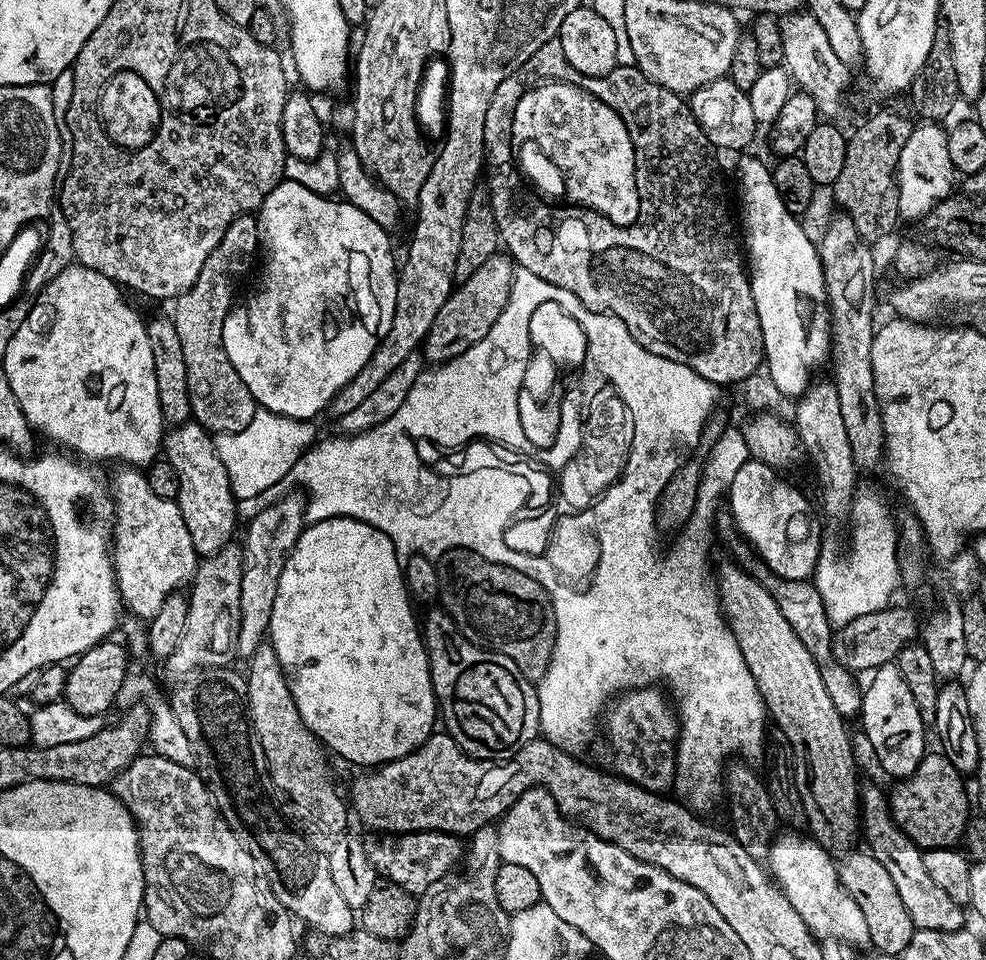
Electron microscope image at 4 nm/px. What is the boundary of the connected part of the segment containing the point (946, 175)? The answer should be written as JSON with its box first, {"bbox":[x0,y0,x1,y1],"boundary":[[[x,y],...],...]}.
{"bbox":[896,122,954,221],"boundary":[[[924,122],[920,125],[913,127],[910,138],[906,138],[906,146],[902,146],[902,158],[898,158],[896,167],[898,206],[905,221],[907,219],[923,221],[935,204],[942,202],[954,192],[952,188],[954,169],[947,146],[947,131],[936,122]]]}

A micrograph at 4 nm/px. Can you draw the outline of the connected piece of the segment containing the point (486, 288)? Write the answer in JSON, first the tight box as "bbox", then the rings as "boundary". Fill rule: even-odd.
{"bbox":[423,254,513,366],"boundary":[[[495,254],[487,258],[474,274],[470,274],[470,278],[459,281],[446,298],[446,302],[442,302],[442,310],[438,310],[438,318],[434,318],[434,326],[430,326],[428,336],[424,339],[423,359],[432,366],[444,364],[447,360],[458,358],[458,354],[474,346],[474,342],[486,338],[486,334],[490,334],[490,326],[498,322],[498,314],[506,310],[513,275],[512,257],[507,254]]]}

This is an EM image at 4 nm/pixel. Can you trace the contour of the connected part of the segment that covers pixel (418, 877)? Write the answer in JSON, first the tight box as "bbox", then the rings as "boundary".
{"bbox":[368,832,466,894],"boundary":[[[401,832],[399,834],[380,834],[375,839],[376,841],[368,844],[368,857],[377,877],[394,882],[398,886],[402,886],[402,890],[413,894],[425,892],[427,888],[434,886],[434,882],[455,873],[466,851],[461,837],[451,832]]]}

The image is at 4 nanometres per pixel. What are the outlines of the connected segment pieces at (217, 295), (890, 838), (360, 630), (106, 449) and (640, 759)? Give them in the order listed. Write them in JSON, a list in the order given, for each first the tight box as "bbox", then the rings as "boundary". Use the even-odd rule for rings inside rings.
[{"bbox":[170,214,262,434],"boundary":[[[245,214],[234,218],[234,222],[226,226],[222,242],[210,250],[210,258],[206,258],[194,284],[188,292],[176,297],[176,313],[171,313],[170,316],[176,323],[176,333],[182,342],[186,383],[192,407],[191,419],[212,434],[246,430],[258,410],[256,400],[250,390],[246,390],[246,382],[238,378],[238,370],[234,370],[230,358],[226,358],[222,326],[230,319],[231,312],[228,311],[232,308],[232,295],[235,294],[240,279],[251,270],[256,248],[258,252],[261,244],[262,233],[255,215]]]},{"bbox":[860,788,965,932],"boundary":[[[864,788],[860,801],[862,813],[862,836],[868,839],[867,851],[872,853],[886,871],[890,878],[894,878],[894,886],[898,886],[898,894],[902,897],[902,906],[906,906],[906,914],[910,914],[913,929],[919,930],[946,930],[947,932],[958,932],[965,927],[965,909],[942,886],[937,886],[934,878],[926,871],[926,862],[922,855],[921,845],[905,834],[896,825],[892,818],[892,805],[886,792],[880,788]]]},{"bbox":[270,517,438,766],"boundary":[[[332,517],[326,518],[324,521],[318,521],[316,523],[309,523],[305,527],[304,532],[298,538],[298,542],[294,546],[294,550],[288,556],[286,566],[282,566],[282,578],[278,578],[278,594],[274,594],[274,610],[270,614],[270,622],[274,626],[274,636],[276,632],[276,640],[274,639],[274,647],[278,654],[278,662],[282,666],[285,676],[293,685],[298,686],[298,703],[300,705],[300,715],[305,718],[311,718],[311,716],[320,716],[320,728],[318,727],[318,735],[321,744],[329,753],[337,752],[344,760],[349,760],[352,764],[368,764],[364,766],[379,766],[382,764],[389,764],[392,760],[397,760],[403,756],[408,756],[411,752],[415,752],[429,736],[433,735],[434,728],[432,723],[437,723],[438,720],[438,701],[434,690],[432,689],[432,675],[430,674],[430,666],[428,665],[428,650],[424,647],[424,637],[422,635],[421,625],[418,623],[418,616],[412,613],[413,601],[410,599],[410,593],[408,591],[408,585],[404,579],[404,569],[402,567],[401,557],[396,554],[396,547],[394,542],[390,542],[390,538],[386,534],[382,534],[382,530],[378,530],[374,526],[370,526],[366,522],[361,520],[355,520],[350,517]]]},{"bbox":[2,262,166,466],"boundary":[[[75,262],[63,268],[53,280],[45,284],[44,289],[36,295],[36,303],[32,305],[30,314],[26,314],[26,322],[18,326],[14,338],[10,338],[10,346],[6,346],[6,354],[2,359],[2,371],[10,382],[10,390],[14,390],[14,398],[37,433],[49,436],[68,448],[73,448],[80,456],[88,460],[121,460],[124,466],[151,465],[161,455],[162,441],[166,435],[166,423],[162,410],[159,409],[157,379],[154,376],[153,351],[150,350],[150,338],[145,317],[138,316],[123,300],[122,289],[119,284],[106,278],[98,270],[90,270],[86,266]]]},{"bbox":[602,687,680,793],"boundary":[[[659,687],[633,688],[620,693],[607,705],[602,716],[602,732],[608,735],[612,743],[612,764],[619,775],[652,792],[663,793],[664,788],[671,789],[676,779],[676,742],[680,734],[680,721],[675,707],[668,708],[669,697],[659,692]]]}]

